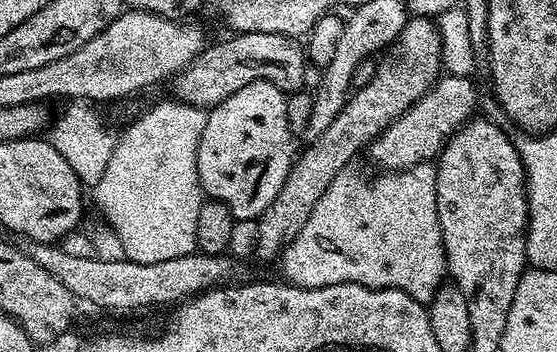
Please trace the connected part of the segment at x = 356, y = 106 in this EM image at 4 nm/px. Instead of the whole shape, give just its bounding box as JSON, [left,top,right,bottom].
[254,16,442,261]

